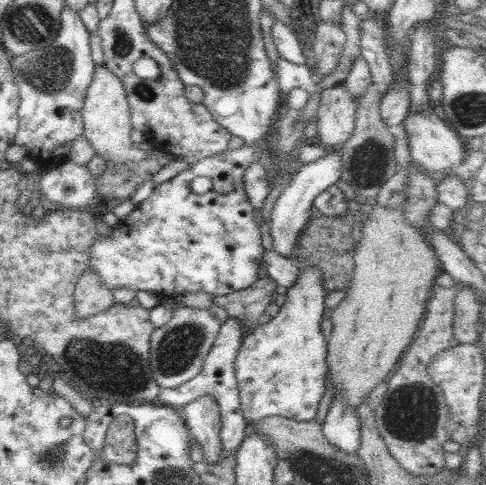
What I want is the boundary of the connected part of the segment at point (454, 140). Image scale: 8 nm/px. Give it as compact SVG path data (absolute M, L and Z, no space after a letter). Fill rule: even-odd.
M410 111L401 125L407 134L410 156L414 163L431 172L454 172L463 163L466 150L464 140L442 119L439 111Z

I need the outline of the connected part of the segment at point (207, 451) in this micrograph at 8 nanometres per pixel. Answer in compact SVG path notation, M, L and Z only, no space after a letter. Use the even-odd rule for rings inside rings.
M199 397L186 405L181 413L190 435L200 443L204 459L208 463L218 464L220 461L221 415L218 403L212 397Z

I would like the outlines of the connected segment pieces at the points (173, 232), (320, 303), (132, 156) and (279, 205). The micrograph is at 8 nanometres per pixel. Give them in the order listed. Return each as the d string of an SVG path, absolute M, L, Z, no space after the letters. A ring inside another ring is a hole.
M257 144L257 146L242 145L238 149L226 149L219 155L197 160L182 172L179 172L179 175L174 176L172 180L168 180L168 182L164 182L163 184L158 184L148 198L138 204L138 206L136 206L136 208L132 210L129 215L119 219L118 223L112 227L110 237L102 238L100 236L97 238L91 246L92 253L89 266L96 271L96 274L105 284L105 287L109 288L112 292L114 289L126 287L133 290L135 293L139 290L152 290L152 292L156 293L160 297L166 296L168 298L180 298L181 294L185 292L200 292L201 294L205 292L210 293L213 297L217 297L252 286L252 284L259 279L258 269L263 267L261 258L265 249L262 247L262 240L260 238L260 222L255 220L253 206L250 204L244 190L244 174L246 174L246 168L257 160L260 145L261 144ZM197 177L210 178L212 180L212 189L204 194L190 192L190 184Z
M299 263L299 275L296 282L284 291L287 298L279 312L266 324L258 324L247 335L244 335L234 363L241 412L243 418L250 423L256 423L270 416L310 422L316 419L319 403L326 394L324 380L329 372L327 339L322 335L320 322L328 312L324 305L327 290L322 284L322 274L317 268Z
M95 65L92 82L89 84L84 106L81 110L83 118L83 135L89 140L106 163L124 164L128 161L138 162L148 158L149 153L132 147L130 132L134 132L131 123L130 105L123 82L112 74L105 65Z
M340 148L329 152L326 156L318 158L311 163L304 163L297 173L293 174L291 182L282 190L279 198L272 208L270 219L270 234L272 236L273 250L285 257L293 257L297 252L297 242L301 236L304 225L313 217L310 208L314 199L328 187L332 187L341 180L343 164L341 161Z

